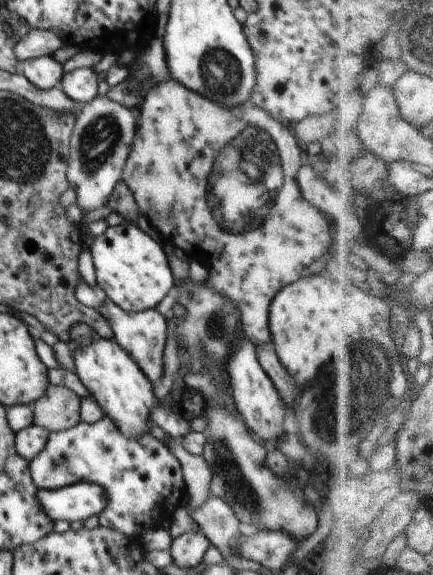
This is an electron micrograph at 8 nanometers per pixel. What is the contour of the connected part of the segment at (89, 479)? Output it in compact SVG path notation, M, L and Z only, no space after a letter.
M109 416L93 424L80 421L69 430L48 433L45 448L28 462L29 470L38 490L55 490L78 482L95 483L104 488L107 494L107 506L98 515L101 526L115 529L129 538L139 540L148 530L161 529L167 520L173 520L173 514L182 506L187 494L182 466L176 456L151 433L141 434L139 438L123 436Z

